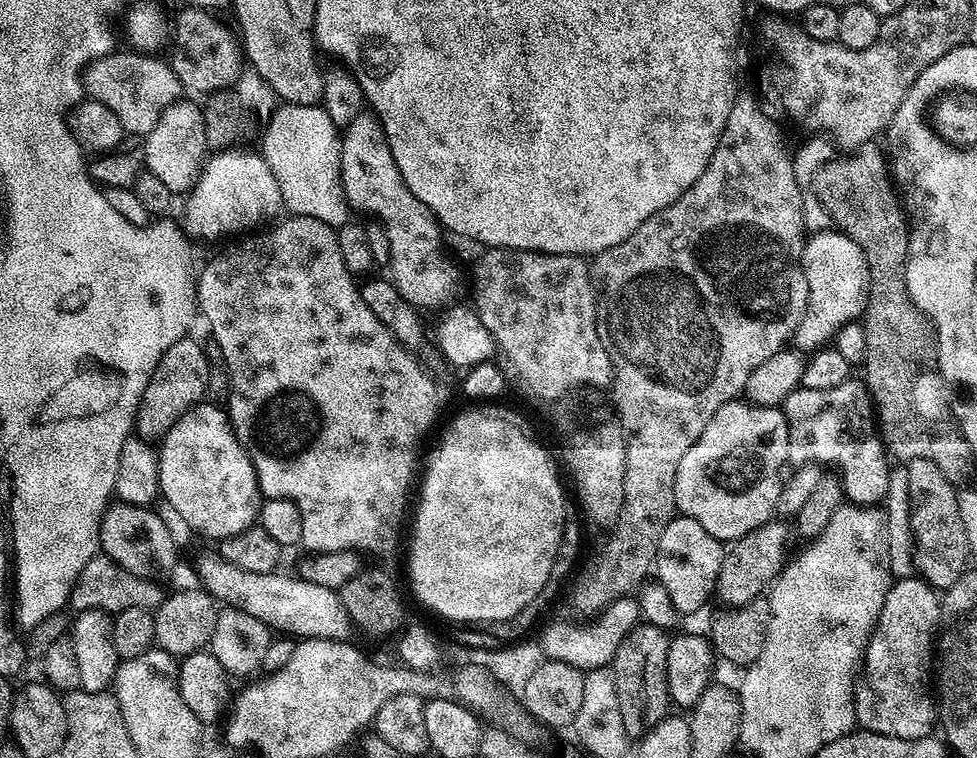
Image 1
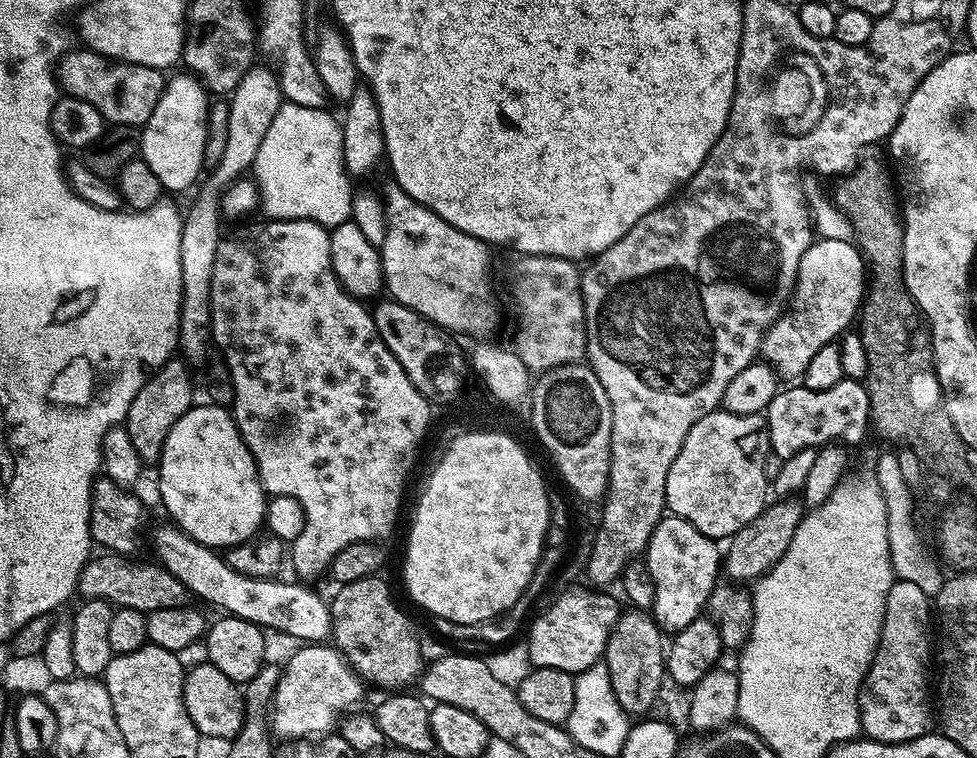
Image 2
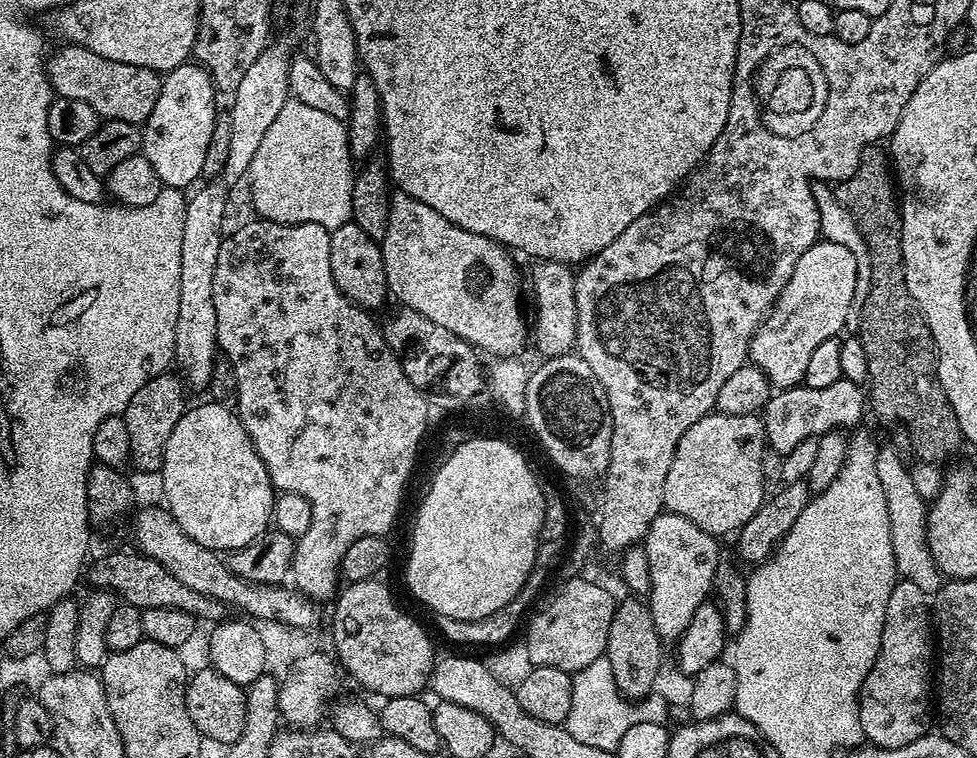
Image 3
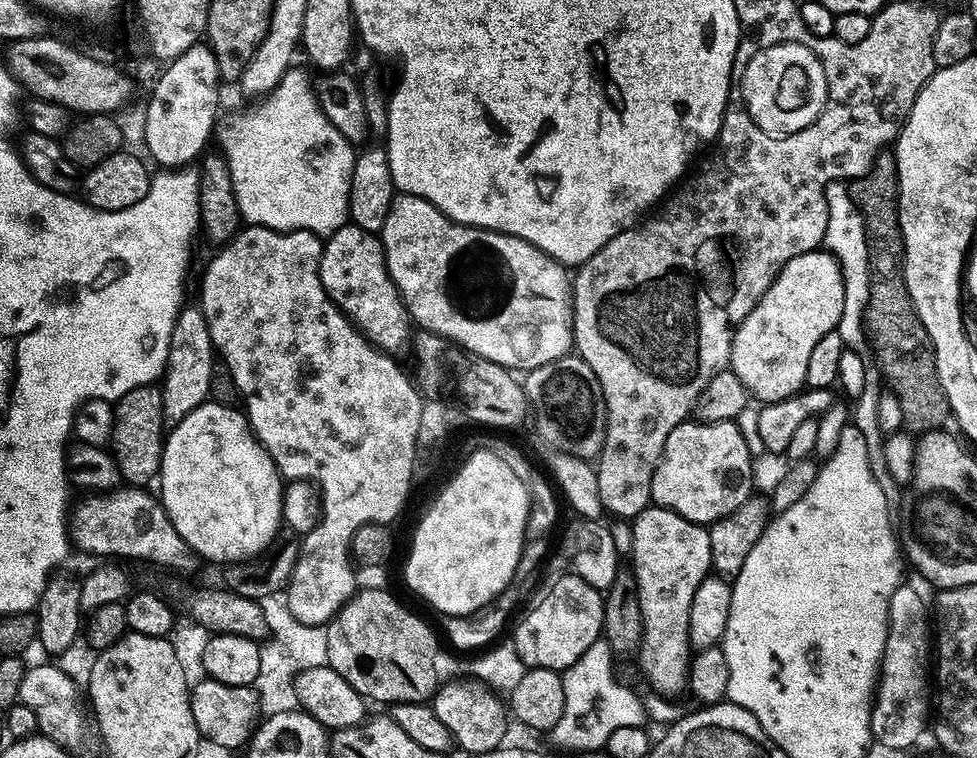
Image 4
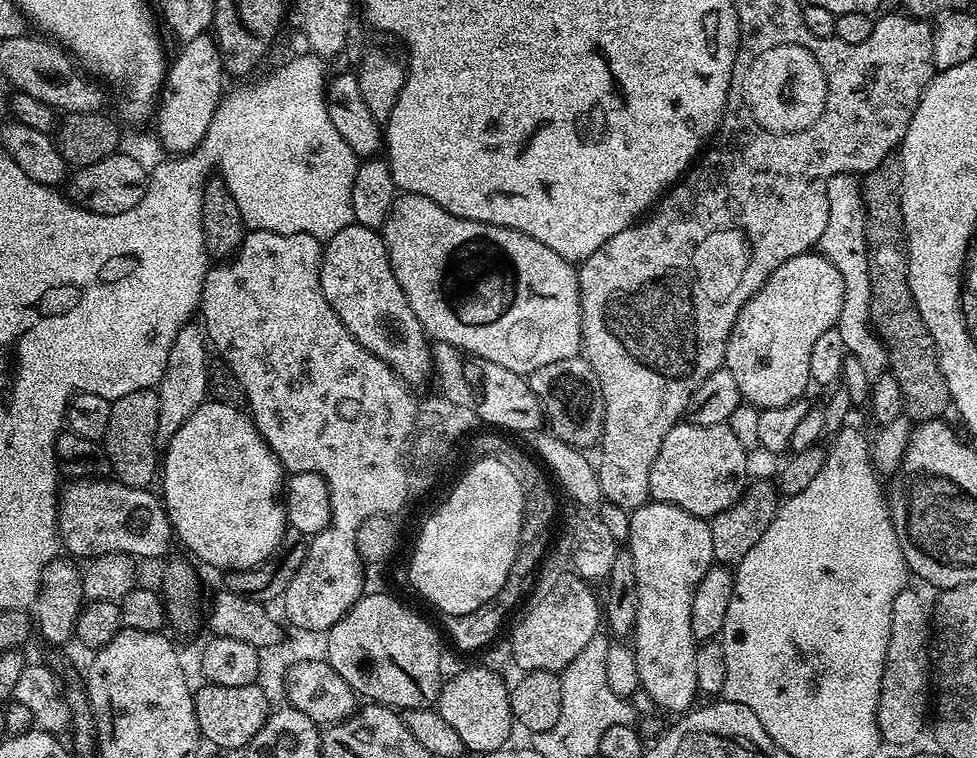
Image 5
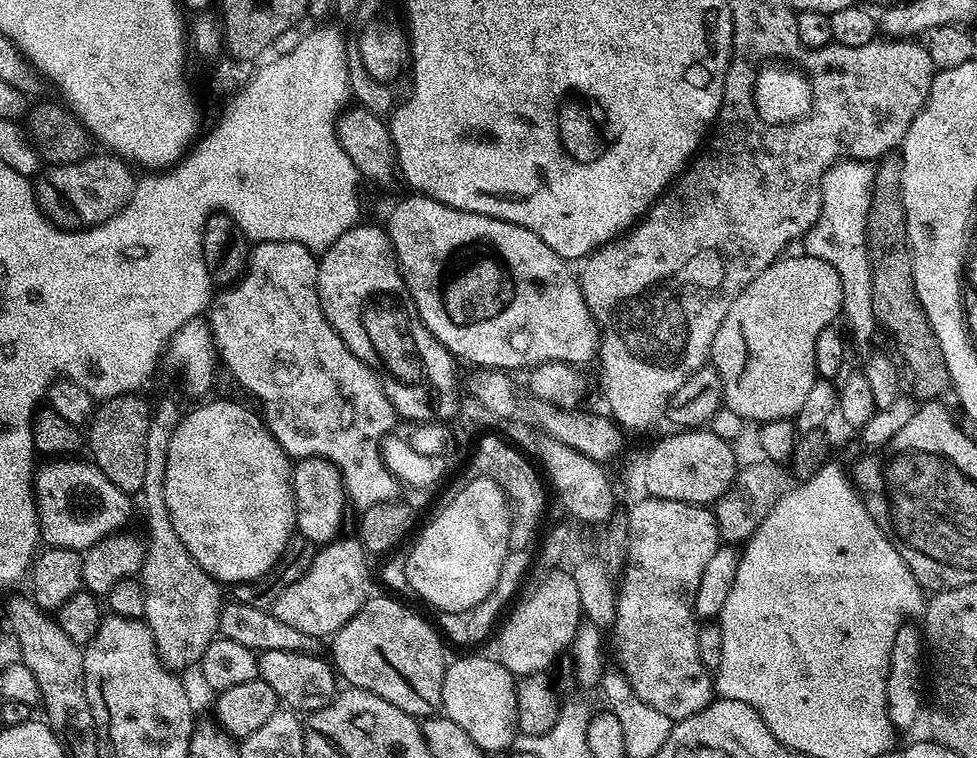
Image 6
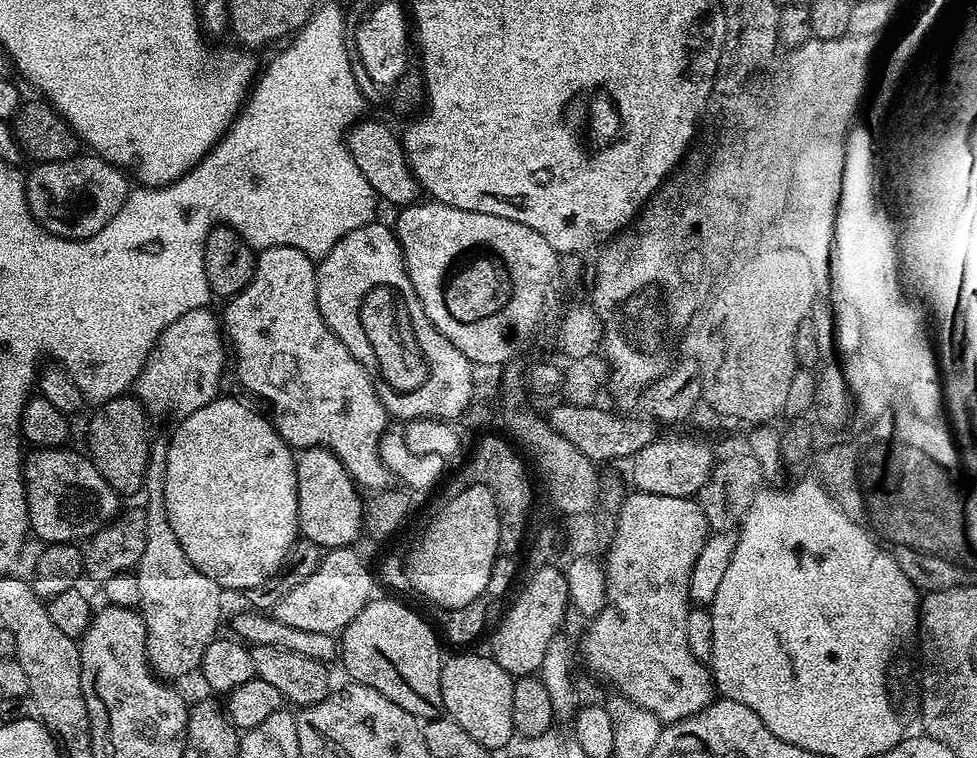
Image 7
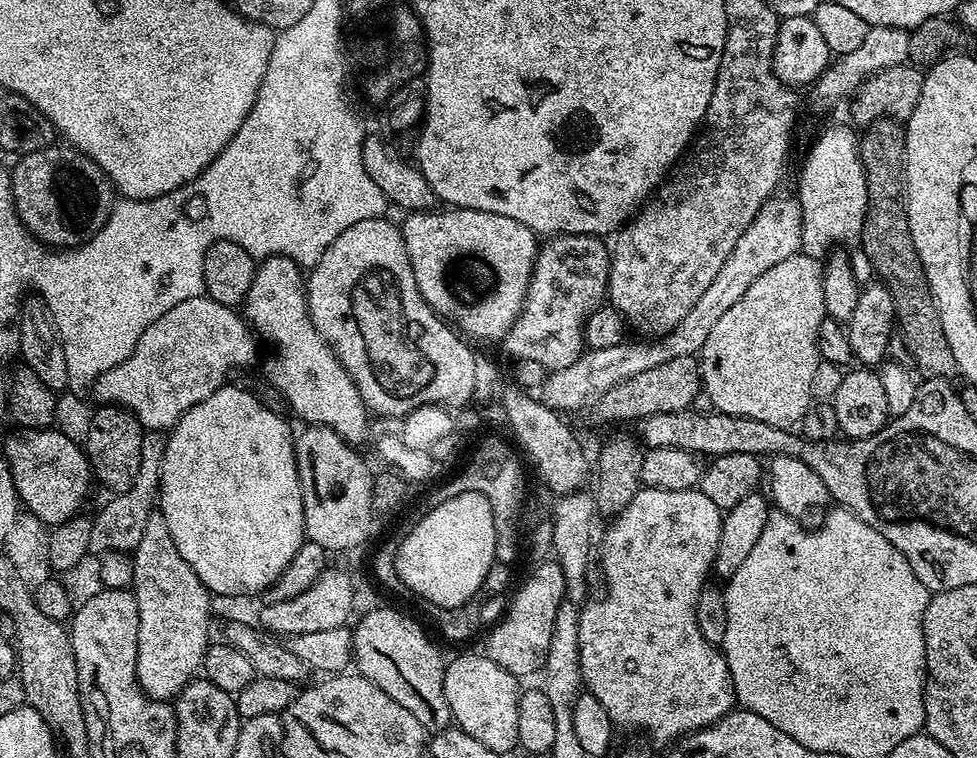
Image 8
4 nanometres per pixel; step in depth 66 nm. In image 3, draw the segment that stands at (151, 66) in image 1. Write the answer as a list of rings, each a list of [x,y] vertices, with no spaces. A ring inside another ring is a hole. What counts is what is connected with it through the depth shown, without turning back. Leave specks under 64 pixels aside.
[[[71,42],[60,47],[64,48],[58,49],[56,56],[49,55],[46,60],[46,71],[56,96],[74,98],[74,102],[94,106],[104,120],[121,120],[140,126],[150,118],[158,101],[161,73],[130,66],[126,62],[110,62],[110,58],[102,58],[102,54],[94,54],[94,50],[86,50]]]

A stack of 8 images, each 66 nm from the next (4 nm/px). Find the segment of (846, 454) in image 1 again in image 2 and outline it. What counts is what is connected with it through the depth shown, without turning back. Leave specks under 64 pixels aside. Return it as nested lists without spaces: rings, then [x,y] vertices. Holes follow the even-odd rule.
[[[848,377],[829,390],[810,390],[802,384],[796,388],[785,387],[774,396],[764,411],[764,417],[769,449],[780,460],[788,459],[800,450],[817,449],[834,441],[858,444],[870,428],[868,389],[861,381]]]

